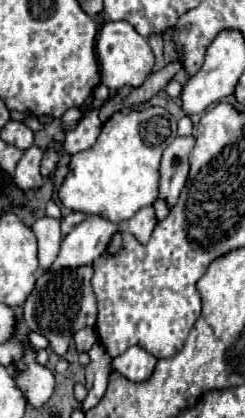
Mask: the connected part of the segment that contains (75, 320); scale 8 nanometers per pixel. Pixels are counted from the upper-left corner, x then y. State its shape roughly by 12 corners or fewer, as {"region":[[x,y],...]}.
{"region":[[92,266],[44,272],[22,306],[58,356],[98,318]]}

